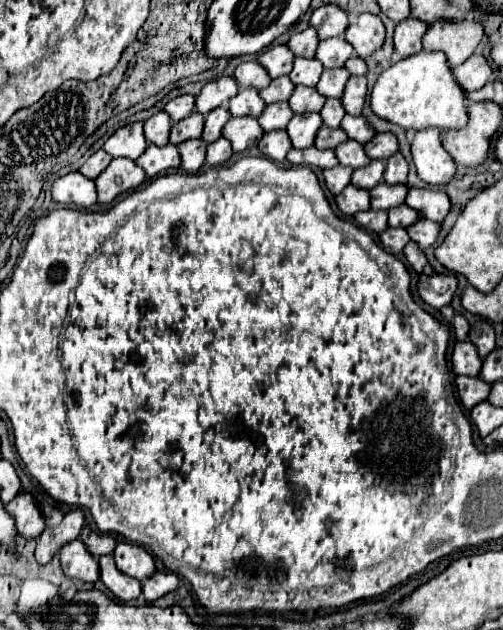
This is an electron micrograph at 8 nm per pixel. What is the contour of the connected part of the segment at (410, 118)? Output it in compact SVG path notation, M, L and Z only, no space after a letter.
M421 51L413 57L401 59L399 63L385 69L369 97L371 111L403 129L427 129L437 127L441 131L445 129L461 129L467 125L467 109L465 109L465 93L461 93L461 87L453 79L453 71L449 69L445 55L439 53L427 53Z

